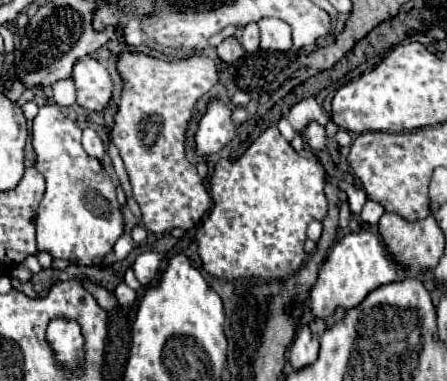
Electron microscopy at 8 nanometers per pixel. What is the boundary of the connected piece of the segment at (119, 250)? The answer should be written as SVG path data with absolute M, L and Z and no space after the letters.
M123 234L123 236L117 240L117 244L113 246L111 254L107 254L107 258L103 258L101 266L109 266L109 264L113 264L113 262L125 260L125 256L127 256L131 250L133 250L133 238L131 238L129 234Z

